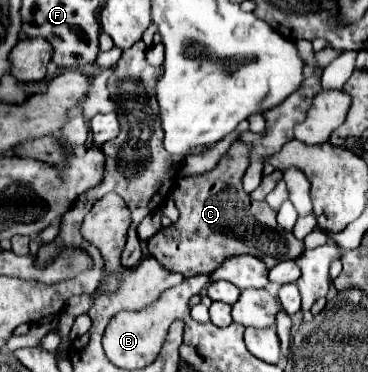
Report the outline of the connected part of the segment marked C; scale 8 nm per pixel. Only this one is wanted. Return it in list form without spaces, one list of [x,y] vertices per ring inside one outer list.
[[[236,140],[228,148],[226,156],[218,160],[214,170],[206,174],[198,174],[198,176],[178,178],[174,186],[174,202],[176,202],[176,208],[180,210],[180,218],[170,228],[162,228],[156,236],[148,240],[150,254],[156,260],[160,260],[168,270],[180,272],[184,278],[198,276],[198,274],[210,274],[220,264],[220,260],[226,260],[226,256],[238,256],[238,254],[252,254],[260,258],[266,264],[266,268],[274,268],[282,260],[296,260],[302,254],[304,244],[296,240],[294,234],[286,232],[284,228],[278,228],[276,212],[266,202],[256,202],[250,194],[244,192],[242,176],[246,168],[248,168],[248,146]]]

